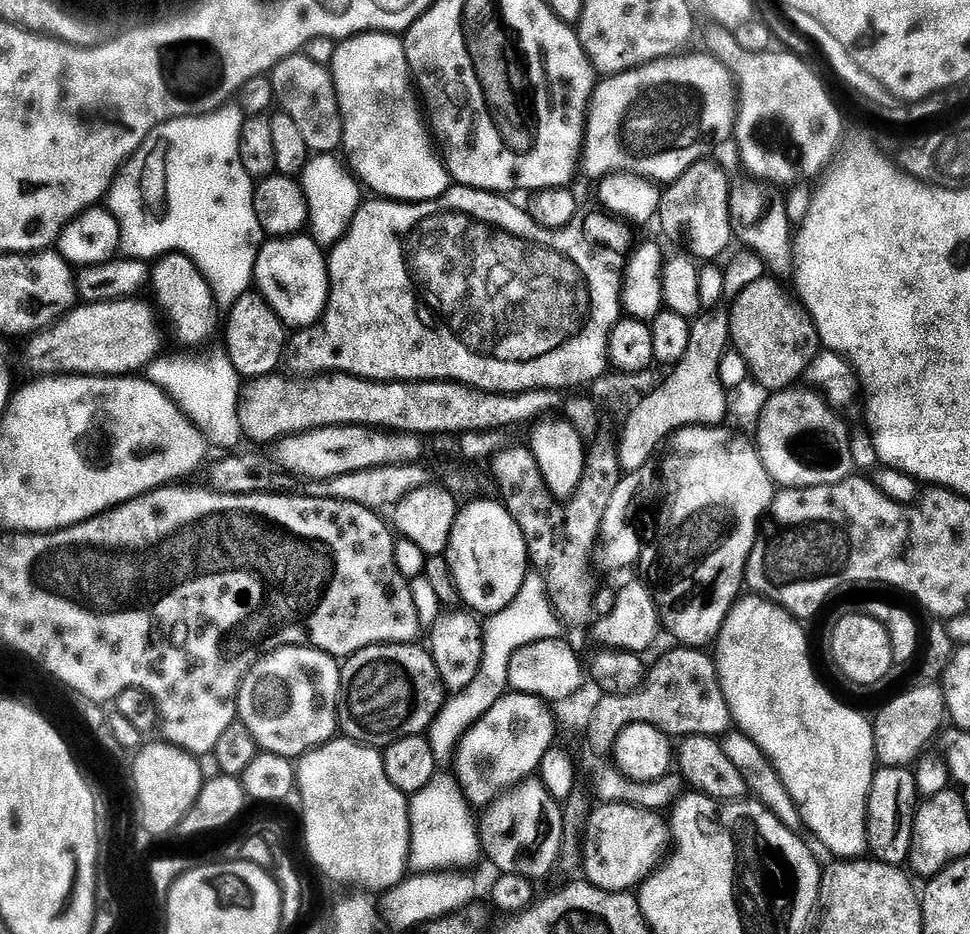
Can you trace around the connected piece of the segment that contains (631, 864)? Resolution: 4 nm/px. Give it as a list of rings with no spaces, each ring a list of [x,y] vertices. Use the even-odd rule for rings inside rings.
[[[597,803],[595,807],[584,824],[584,849],[580,852],[581,858],[584,859],[583,879],[598,890],[607,892],[627,892],[635,889],[647,879],[642,874],[644,868],[652,872],[661,861],[660,854],[664,850],[664,840],[666,844],[667,827],[658,830],[658,821],[661,817],[655,812],[638,814],[638,808],[632,808],[629,812],[618,812],[618,810],[608,810],[608,804],[602,803]]]

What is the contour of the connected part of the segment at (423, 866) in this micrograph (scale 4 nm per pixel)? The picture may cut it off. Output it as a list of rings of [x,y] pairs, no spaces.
[[[436,775],[426,787],[411,797],[408,805],[412,832],[408,843],[408,866],[413,873],[456,870],[461,866],[472,866],[468,864],[481,859],[478,824],[475,819],[472,821],[473,809],[465,800],[457,781],[448,776]]]

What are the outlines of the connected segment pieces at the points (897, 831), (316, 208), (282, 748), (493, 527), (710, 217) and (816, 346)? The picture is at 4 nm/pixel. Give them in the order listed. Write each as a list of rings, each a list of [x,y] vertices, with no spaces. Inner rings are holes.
[[[877,767],[868,795],[868,817],[866,818],[868,852],[871,859],[878,860],[881,864],[893,866],[908,864],[910,846],[914,838],[917,807],[918,793],[915,771],[911,767]]]
[[[331,153],[313,155],[301,172],[298,183],[308,208],[308,228],[316,244],[330,248],[345,235],[361,206],[362,185],[355,175]]]
[[[280,648],[276,652],[272,652],[269,656],[263,656],[262,659],[254,665],[250,670],[250,674],[246,674],[246,678],[240,687],[240,693],[236,696],[236,714],[239,722],[244,724],[246,730],[253,736],[253,741],[257,749],[261,753],[270,755],[284,756],[286,759],[295,761],[304,755],[305,752],[311,752],[313,748],[319,748],[322,744],[327,744],[333,739],[338,732],[338,713],[340,711],[340,669],[341,661],[335,656],[319,652],[317,648]]]
[[[476,498],[459,509],[450,534],[447,557],[460,599],[473,613],[500,612],[522,590],[522,582],[529,579],[528,547],[522,530],[504,509],[503,503],[492,498]]]
[[[705,158],[699,160],[694,166],[690,166],[689,168],[684,168],[681,171],[681,176],[677,178],[676,181],[673,182],[672,185],[667,189],[666,187],[663,189],[662,195],[660,197],[660,210],[658,213],[658,221],[660,220],[660,228],[665,232],[666,235],[669,236],[670,239],[673,240],[676,244],[681,244],[683,251],[687,253],[687,255],[695,258],[700,262],[716,262],[716,259],[719,258],[720,255],[723,254],[724,251],[728,248],[728,243],[731,242],[732,237],[734,238],[734,231],[732,228],[732,220],[731,220],[731,196],[733,193],[733,189],[731,187],[728,188],[728,176],[723,172],[722,169],[719,168],[716,164],[711,164],[711,159]]]
[[[772,278],[758,280],[737,294],[731,301],[732,308],[727,309],[731,347],[738,354],[742,354],[742,358],[746,358],[749,377],[753,381],[757,380],[768,394],[793,387],[803,377],[812,359],[822,351],[820,335],[816,333],[816,327],[812,325],[811,316],[798,308],[796,310],[788,302],[783,290],[778,285],[780,284]]]

